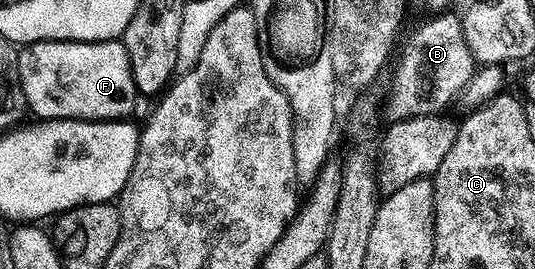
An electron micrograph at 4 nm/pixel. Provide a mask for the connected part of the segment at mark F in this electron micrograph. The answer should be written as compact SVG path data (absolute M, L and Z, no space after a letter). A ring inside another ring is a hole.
M113 40L111 42L30 42L19 51L18 61L20 63L20 87L24 93L24 101L29 111L36 112L35 117L40 120L50 118L75 118L81 122L98 122L101 120L124 120L129 117L128 114L136 106L138 91L134 84L134 76L130 68L128 53L124 47L123 41Z

